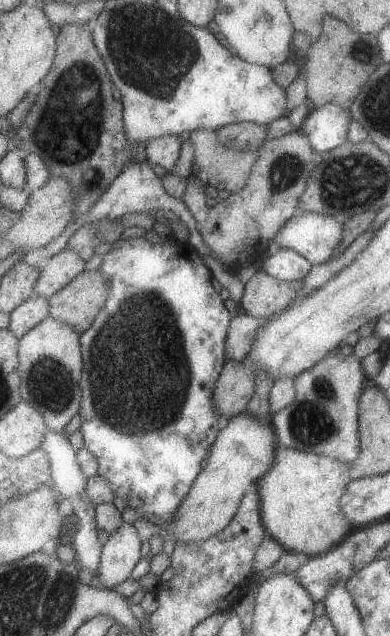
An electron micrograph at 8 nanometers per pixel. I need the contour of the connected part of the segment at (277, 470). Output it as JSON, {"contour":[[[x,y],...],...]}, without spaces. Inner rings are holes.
{"contour":[[[278,443],[273,469],[257,483],[267,535],[279,541],[286,551],[304,553],[309,558],[325,555],[343,543],[353,523],[343,515],[339,499],[351,483],[351,467],[353,464],[348,462],[303,453]]]}

